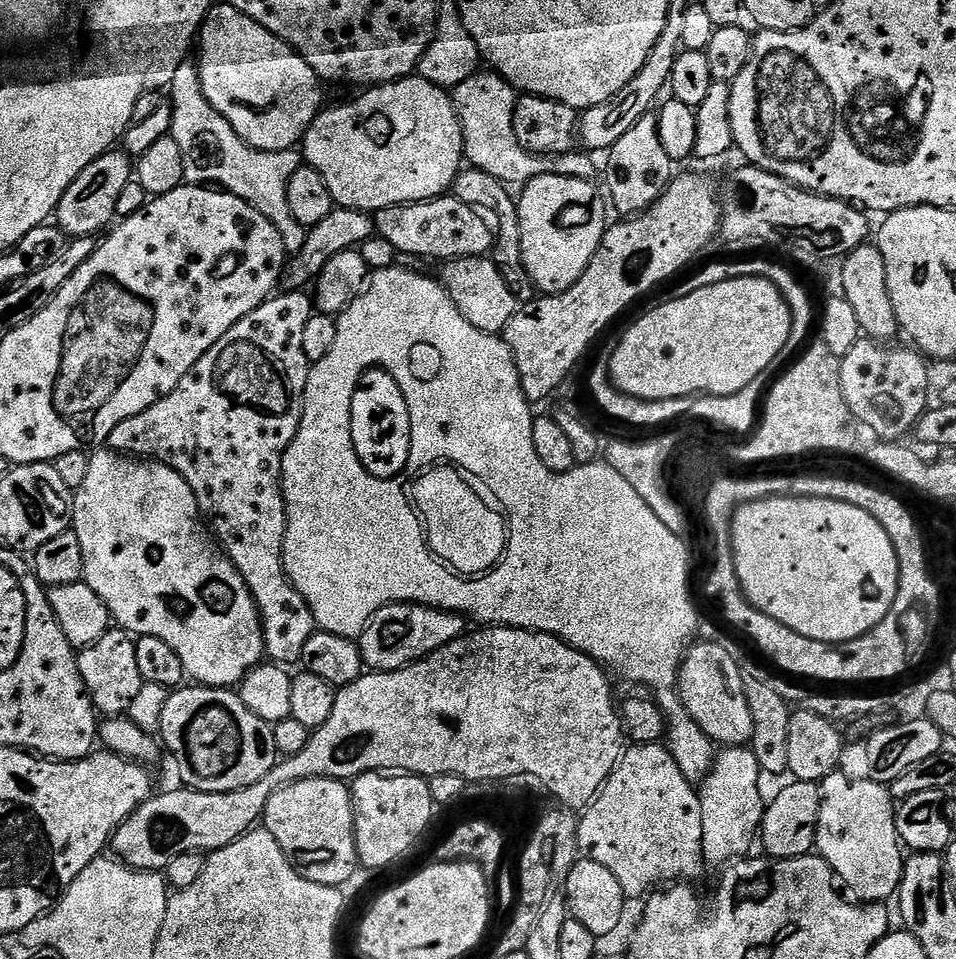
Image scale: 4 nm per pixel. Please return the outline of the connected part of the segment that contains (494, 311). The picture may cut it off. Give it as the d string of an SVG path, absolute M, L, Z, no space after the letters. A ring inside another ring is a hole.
M467 256L449 260L441 268L444 269L438 273L438 279L466 322L478 330L493 334L503 333L507 329L518 311L518 301L493 260L488 256Z

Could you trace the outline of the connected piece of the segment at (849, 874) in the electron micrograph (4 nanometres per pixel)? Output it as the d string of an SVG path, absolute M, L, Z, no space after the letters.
M842 771L831 772L828 777L819 785L820 790L820 813L818 814L818 826L816 827L816 846L815 851L827 864L832 867L835 879L841 885L849 884L864 902L888 902L888 899L895 897L900 890L900 880L904 876L904 865L906 863L906 852L900 842L900 835L896 829L896 810L897 805L894 803L891 791L881 781L866 779L858 781L855 778L848 778Z

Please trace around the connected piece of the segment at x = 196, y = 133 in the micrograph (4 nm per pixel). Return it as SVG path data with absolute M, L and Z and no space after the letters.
M185 62L174 70L170 85L172 92L172 131L174 142L182 150L182 166L187 183L197 186L219 186L232 192L261 214L282 234L285 253L292 254L308 238L309 229L294 214L290 214L288 183L294 173L302 167L302 156L296 148L281 152L263 152L249 146L238 138L234 126L210 106L202 90L200 69L195 63Z

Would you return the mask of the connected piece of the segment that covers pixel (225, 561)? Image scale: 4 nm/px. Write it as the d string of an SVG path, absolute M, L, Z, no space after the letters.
M111 450L93 451L91 457L90 470L86 473L86 479L80 488L75 489L72 498L71 531L78 534L78 542L82 545L83 583L88 584L90 590L94 590L94 594L98 594L98 598L102 598L113 621L123 631L136 638L141 636L162 638L162 642L168 643L177 652L178 658L182 658L185 677L192 679L193 676L196 679L193 681L197 685L206 688L235 689L245 674L265 659L264 627L260 621L260 611L256 609L256 603L242 574L238 574L234 562L225 554L223 548L214 539L213 533L206 527L194 490L190 490L186 478L182 478L182 474L178 474L170 466L160 463L159 460L137 458Z

